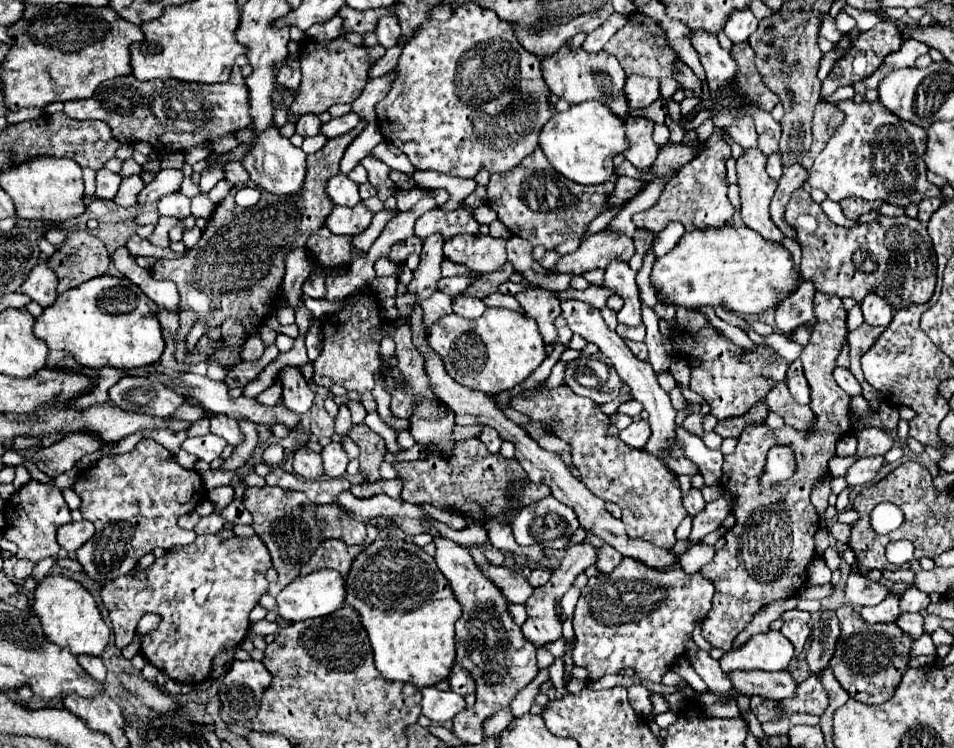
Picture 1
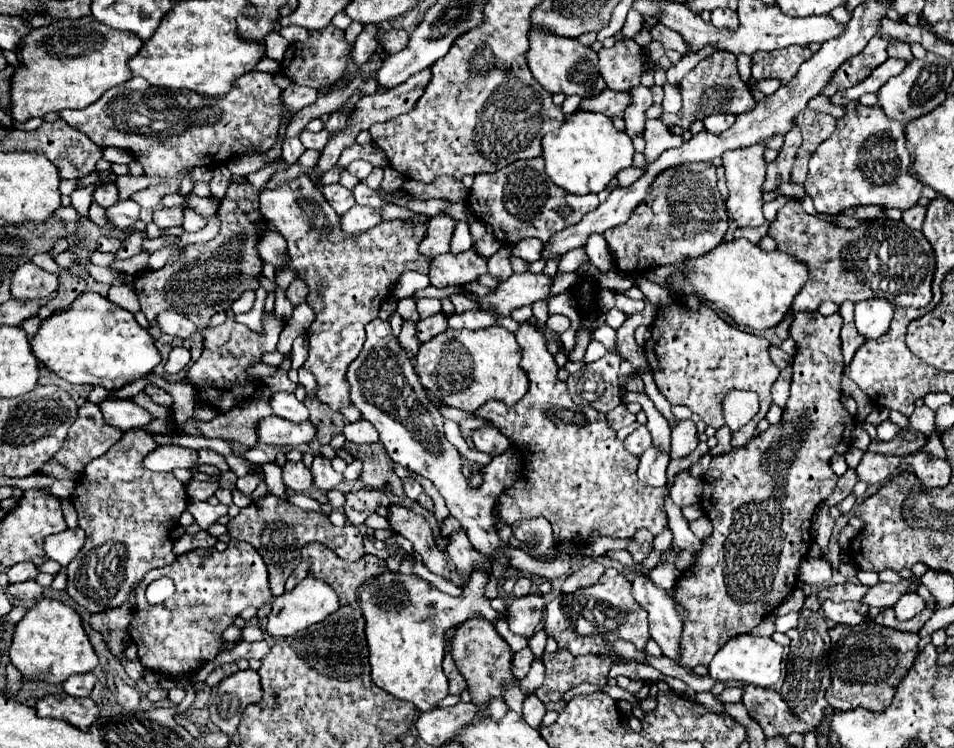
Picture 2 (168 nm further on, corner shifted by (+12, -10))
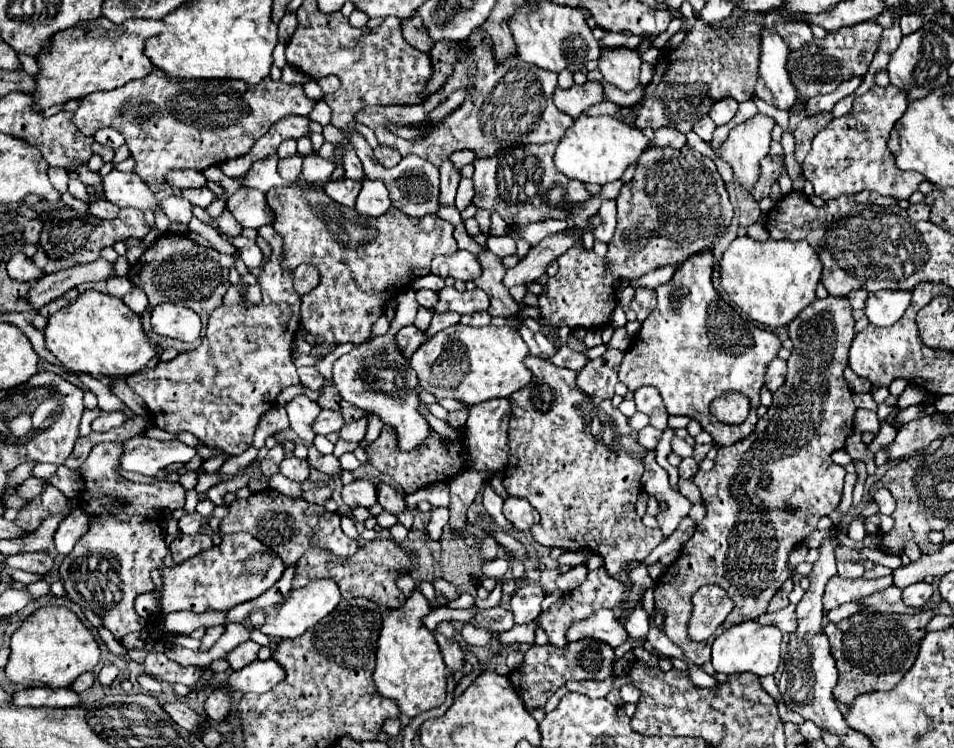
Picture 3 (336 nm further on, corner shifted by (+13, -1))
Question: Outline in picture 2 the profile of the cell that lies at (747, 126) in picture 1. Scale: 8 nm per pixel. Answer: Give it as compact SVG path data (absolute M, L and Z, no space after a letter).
M712 114L704 120L704 126L710 134L722 134L734 124L736 116L726 116L726 114Z

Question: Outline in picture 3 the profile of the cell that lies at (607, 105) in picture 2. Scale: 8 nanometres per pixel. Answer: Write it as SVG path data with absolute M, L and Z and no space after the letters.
M587 81L583 85L573 83L569 89L557 87L553 93L555 107L573 119L577 119L581 115L581 111L585 111L587 107L591 107L603 99L605 99L603 85L597 81Z

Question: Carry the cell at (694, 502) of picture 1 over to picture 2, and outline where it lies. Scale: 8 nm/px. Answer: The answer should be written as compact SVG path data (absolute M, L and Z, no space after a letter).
M688 472L678 474L674 486L670 488L670 498L678 508L700 502L700 494L702 494L702 480L692 478Z

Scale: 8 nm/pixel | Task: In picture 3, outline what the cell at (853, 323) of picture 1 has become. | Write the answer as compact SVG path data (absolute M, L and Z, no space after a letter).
M857 289L857 291L851 291L847 297L849 297L853 309L863 309L863 307L865 307L865 301L867 301L867 297L869 297L869 291Z

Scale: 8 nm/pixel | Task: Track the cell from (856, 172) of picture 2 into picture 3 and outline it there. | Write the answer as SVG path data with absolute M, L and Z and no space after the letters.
M873 85L867 93L855 99L853 109L847 115L835 117L825 129L815 135L813 147L801 167L805 179L813 183L817 197L829 201L839 195L855 195L867 189L879 195L909 199L917 191L923 177L917 171L897 169L893 155L887 149L889 133L895 121L905 113L907 103L909 101L905 89L899 89L895 85Z

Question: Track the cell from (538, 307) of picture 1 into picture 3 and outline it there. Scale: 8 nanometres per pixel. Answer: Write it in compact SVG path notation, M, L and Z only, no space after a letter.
M527 355L525 365L533 373L533 379L531 379L529 387L523 387L521 391L517 391L517 393L513 393L509 397L509 401L513 405L513 419L511 419L511 427L509 427L509 467L511 469L505 469L505 473L503 473L503 487L505 487L507 495L523 497L523 499L527 499L539 511L541 521L535 525L535 541L539 545L543 545L547 549L555 549L555 547L561 547L561 549L589 549L593 553L599 553L605 559L607 573L613 577L613 575L621 573L623 565L631 563L631 561L643 561L663 541L661 529L649 529L649 527L645 527L641 523L641 517L635 513L635 501L637 501L637 495L641 493L643 459L645 459L647 449L637 441L637 431L629 427L627 417L617 407L611 407L611 411L609 411L609 405L605 401L595 401L595 405L589 405L593 399L589 399L577 387L577 383L575 383L577 373L575 371L563 371L563 369L551 365L547 359L537 359L533 355Z

